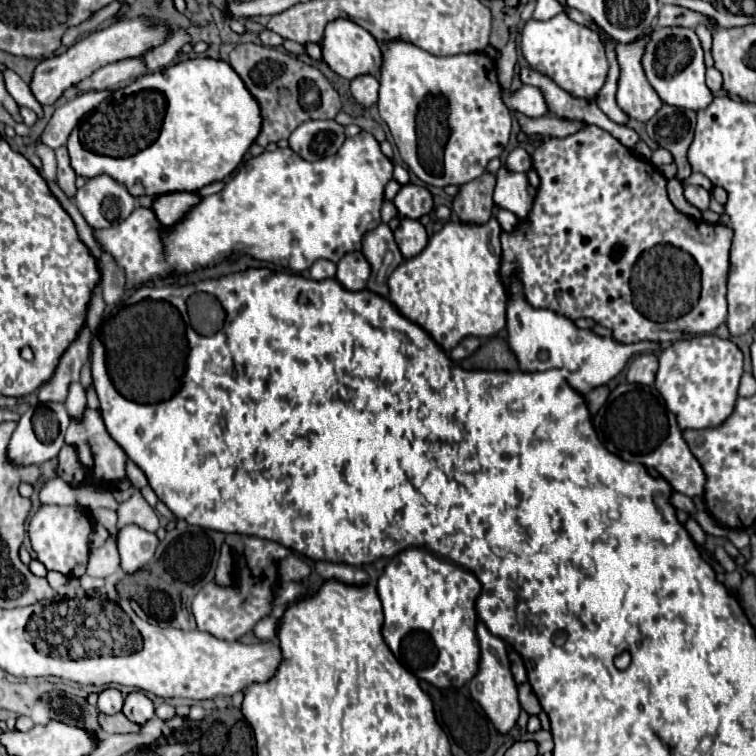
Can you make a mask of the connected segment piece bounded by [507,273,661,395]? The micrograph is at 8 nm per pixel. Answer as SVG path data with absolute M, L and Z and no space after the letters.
M517 273L511 275L509 301L507 301L507 333L509 345L517 355L519 367L523 371L539 371L539 367L563 367L569 371L569 383L579 393L589 393L597 385L609 383L635 353L649 353L660 350L660 344L653 341L619 343L613 337L601 337L591 329L581 329L573 319L531 307L523 295L523 285Z

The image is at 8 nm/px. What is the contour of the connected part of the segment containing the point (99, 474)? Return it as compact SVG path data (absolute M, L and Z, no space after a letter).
M85 407L81 413L81 419L71 417L69 429L65 433L65 443L73 445L77 449L77 459L85 471L89 471L91 479L107 479L107 485L121 483L127 479L127 453L121 449L121 445L107 433L101 411Z

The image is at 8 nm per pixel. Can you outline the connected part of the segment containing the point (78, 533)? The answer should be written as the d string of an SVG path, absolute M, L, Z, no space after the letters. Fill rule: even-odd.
M41 505L37 513L31 517L29 523L29 539L31 547L37 553L37 559L49 569L49 571L59 571L67 577L81 577L87 567L87 557L89 557L89 535L93 531L93 519L89 511L81 505ZM71 513L81 513L81 515L71 515Z

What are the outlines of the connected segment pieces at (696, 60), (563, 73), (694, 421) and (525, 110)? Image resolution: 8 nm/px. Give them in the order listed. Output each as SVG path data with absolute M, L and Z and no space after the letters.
M657 27L651 41L645 47L643 69L647 81L657 91L663 103L683 109L699 111L707 107L713 99L711 91L705 85L705 65L703 65L703 49L693 29L685 27Z
M559 13L549 21L527 21L521 31L521 51L535 71L547 75L571 95L583 99L595 99L607 79L609 65L597 33L573 23L565 13Z
M695 335L675 341L659 355L655 389L665 399L669 411L677 417L681 431L719 427L735 411L739 381L743 375L743 353L731 339L717 335Z
M521 85L517 93L505 91L505 105L527 117L543 117L549 113L543 91L535 85Z

